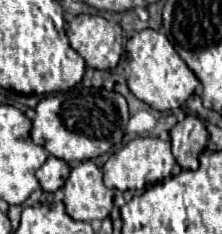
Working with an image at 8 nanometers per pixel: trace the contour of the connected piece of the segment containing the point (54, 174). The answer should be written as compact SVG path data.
M48 156L48 160L38 168L36 178L38 178L42 190L46 190L46 192L56 192L58 188L64 186L68 174L70 174L70 166L68 166L66 160Z

